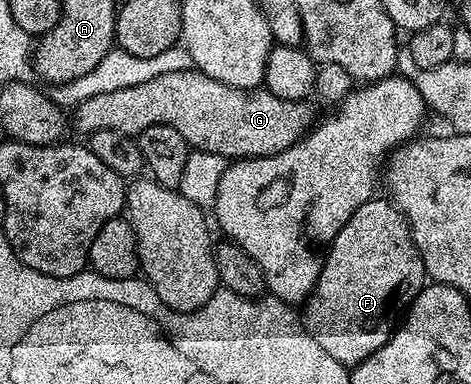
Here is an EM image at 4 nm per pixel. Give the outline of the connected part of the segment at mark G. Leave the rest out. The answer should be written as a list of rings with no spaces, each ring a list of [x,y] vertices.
[[[193,69],[164,72],[164,76],[156,76],[145,84],[92,96],[73,107],[72,122],[86,136],[100,129],[137,136],[144,132],[144,128],[164,124],[176,128],[176,132],[180,132],[195,150],[219,154],[227,160],[241,160],[272,156],[292,148],[292,144],[309,134],[315,125],[316,117],[310,105],[309,101],[280,100],[280,96],[272,96],[272,92],[265,88],[232,88]]]

